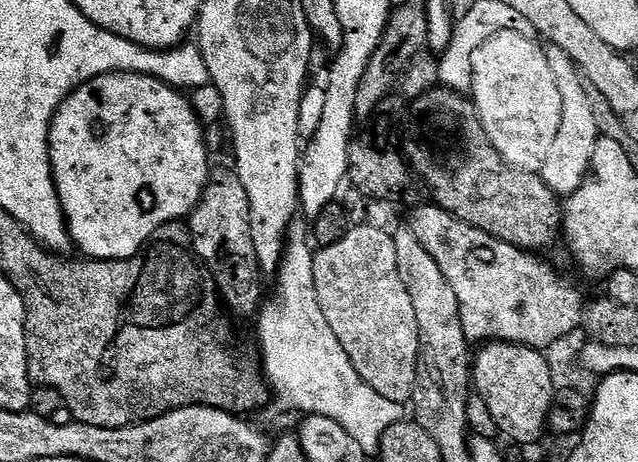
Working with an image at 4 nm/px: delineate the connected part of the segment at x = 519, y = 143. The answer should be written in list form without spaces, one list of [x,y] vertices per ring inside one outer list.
[[[502,31],[475,51],[471,68],[474,109],[490,145],[511,168],[541,173],[562,117],[560,86],[556,86],[543,45],[522,33]]]

